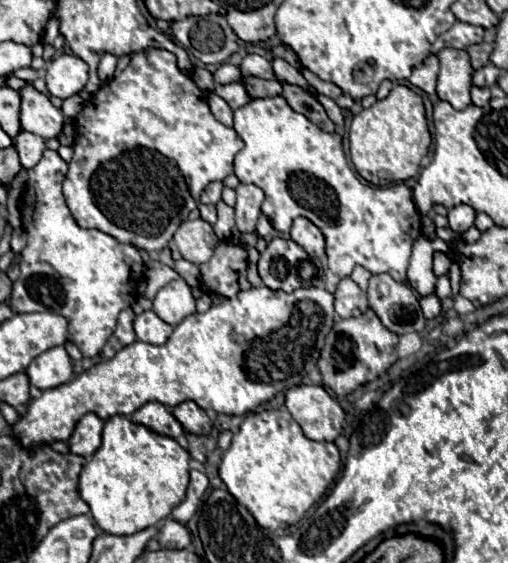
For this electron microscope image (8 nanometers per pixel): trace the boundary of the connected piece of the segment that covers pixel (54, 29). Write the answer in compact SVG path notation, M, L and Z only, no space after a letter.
M51 18L51 20L47 22L47 28L45 28L43 36L41 36L41 44L43 44L43 46L45 46L45 44L51 44L51 42L57 38L57 34L59 34L59 22L57 22L55 18Z

